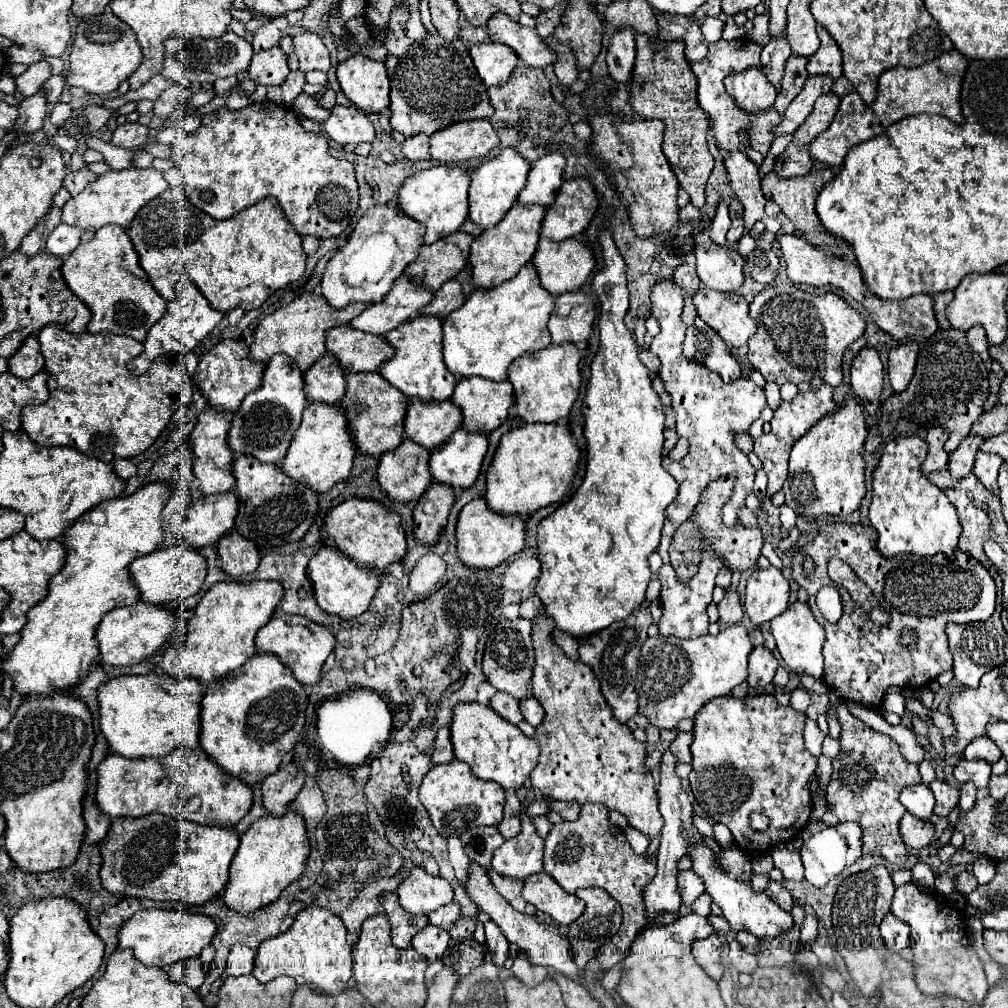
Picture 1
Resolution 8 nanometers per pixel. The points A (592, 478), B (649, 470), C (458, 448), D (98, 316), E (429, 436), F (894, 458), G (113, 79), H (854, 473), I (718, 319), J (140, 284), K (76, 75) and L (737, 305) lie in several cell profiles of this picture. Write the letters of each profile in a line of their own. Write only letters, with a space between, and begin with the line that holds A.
A B
C
D J
E
F
G K
H
I L

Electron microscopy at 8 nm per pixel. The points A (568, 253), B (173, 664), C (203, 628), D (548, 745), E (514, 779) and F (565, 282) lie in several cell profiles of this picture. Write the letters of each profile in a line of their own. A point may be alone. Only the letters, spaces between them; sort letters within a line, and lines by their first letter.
A F
B C
D
E

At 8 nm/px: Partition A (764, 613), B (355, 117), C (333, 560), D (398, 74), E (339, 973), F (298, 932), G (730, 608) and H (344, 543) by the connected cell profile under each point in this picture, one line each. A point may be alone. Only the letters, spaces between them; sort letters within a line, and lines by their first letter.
A
B
C
D
E F
G
H

